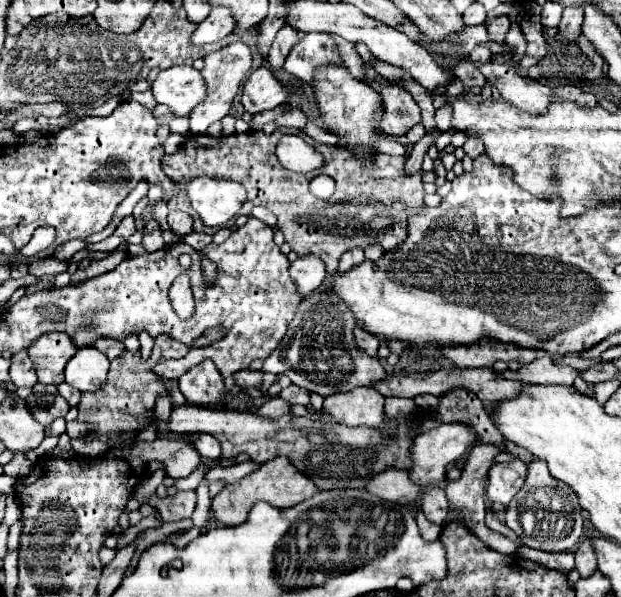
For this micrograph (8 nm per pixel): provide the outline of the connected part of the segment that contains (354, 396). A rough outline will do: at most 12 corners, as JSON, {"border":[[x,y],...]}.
{"border":[[359,387],[325,397],[323,409],[347,427],[367,425],[393,435],[385,397]]}

